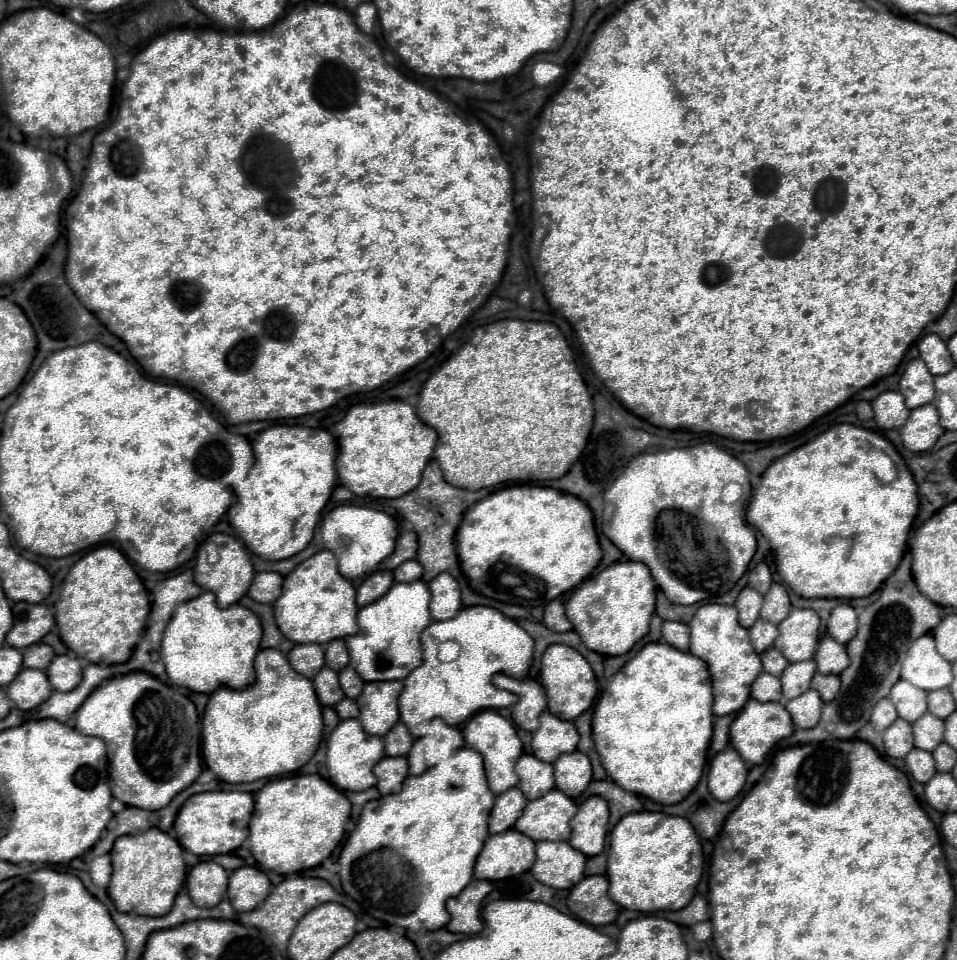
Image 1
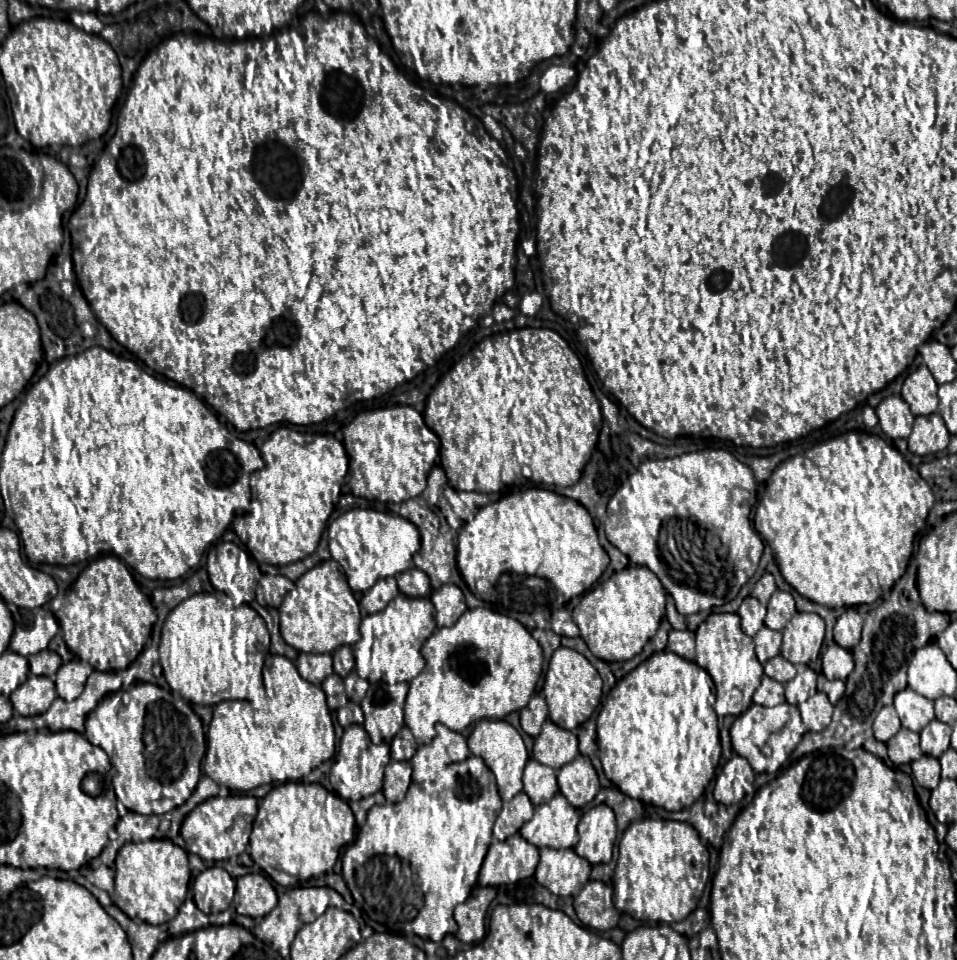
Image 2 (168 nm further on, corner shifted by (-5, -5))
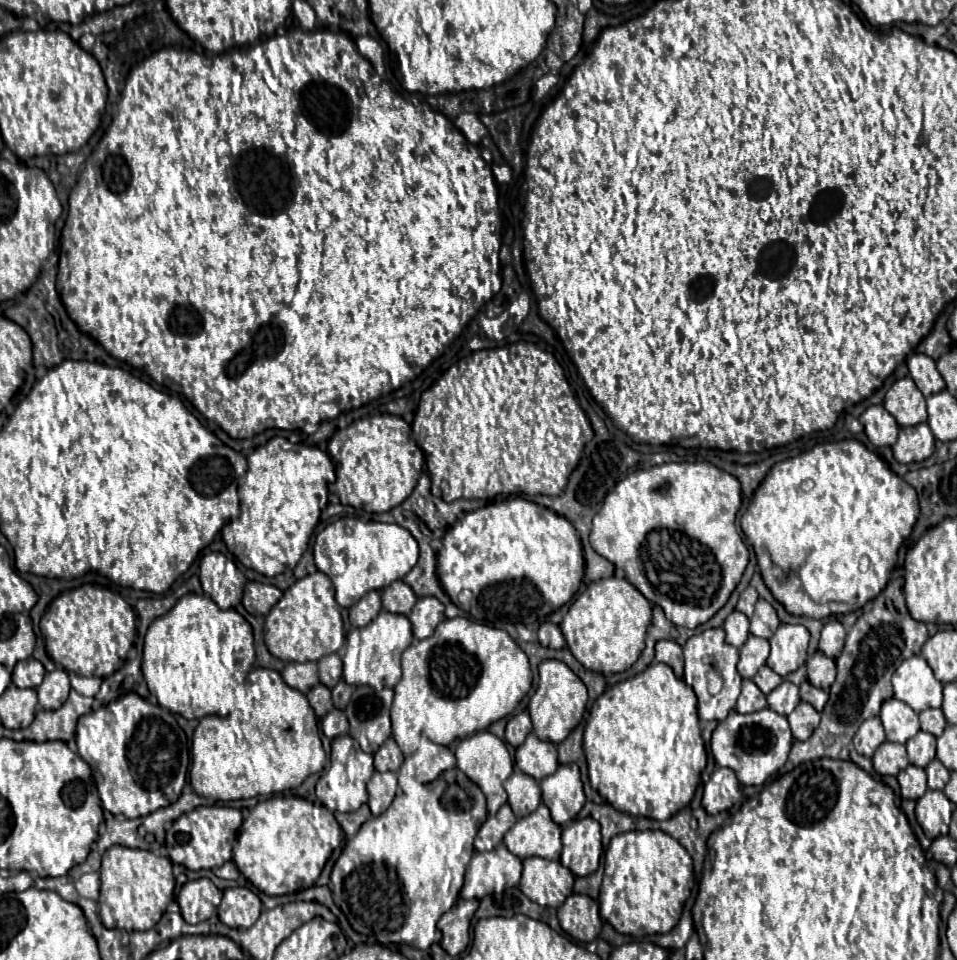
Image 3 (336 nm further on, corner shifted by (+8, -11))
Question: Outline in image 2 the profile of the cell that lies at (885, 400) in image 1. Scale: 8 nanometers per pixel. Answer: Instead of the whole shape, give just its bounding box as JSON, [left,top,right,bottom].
[876,396,914,438]

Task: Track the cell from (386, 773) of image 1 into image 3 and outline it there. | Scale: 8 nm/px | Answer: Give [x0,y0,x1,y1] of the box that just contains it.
[367,772,397,816]

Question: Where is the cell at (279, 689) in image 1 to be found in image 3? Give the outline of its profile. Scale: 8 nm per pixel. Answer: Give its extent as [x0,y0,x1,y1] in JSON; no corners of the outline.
[189,668,327,802]

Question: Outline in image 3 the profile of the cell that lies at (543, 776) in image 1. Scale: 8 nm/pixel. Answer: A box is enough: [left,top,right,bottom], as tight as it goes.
[505,770,541,818]

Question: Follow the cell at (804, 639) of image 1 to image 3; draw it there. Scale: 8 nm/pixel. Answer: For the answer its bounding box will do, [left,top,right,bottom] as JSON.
[767,624,809,676]

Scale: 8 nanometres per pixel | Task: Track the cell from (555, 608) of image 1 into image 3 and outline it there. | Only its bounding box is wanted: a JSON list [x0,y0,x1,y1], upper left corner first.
[539,622,565,650]

